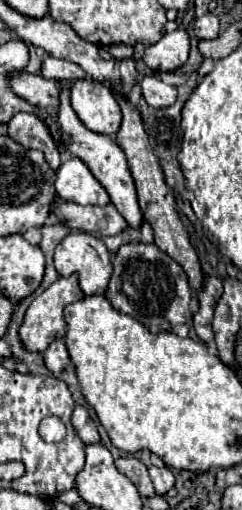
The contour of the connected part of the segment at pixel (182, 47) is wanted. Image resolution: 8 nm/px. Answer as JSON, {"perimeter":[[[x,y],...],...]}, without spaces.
{"perimeter":[[[178,27],[176,31],[164,33],[156,45],[146,47],[142,61],[152,71],[168,73],[168,71],[180,69],[186,63],[188,53],[190,53],[190,37],[186,29]]]}

